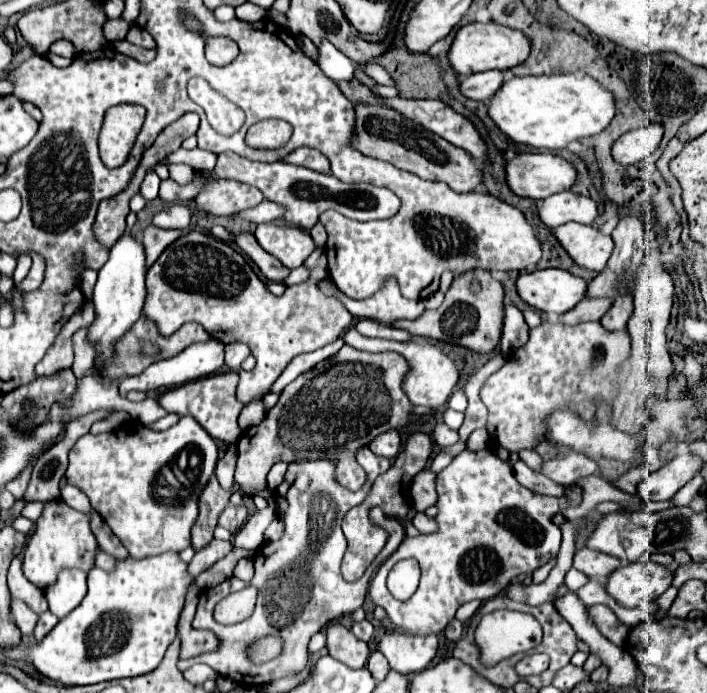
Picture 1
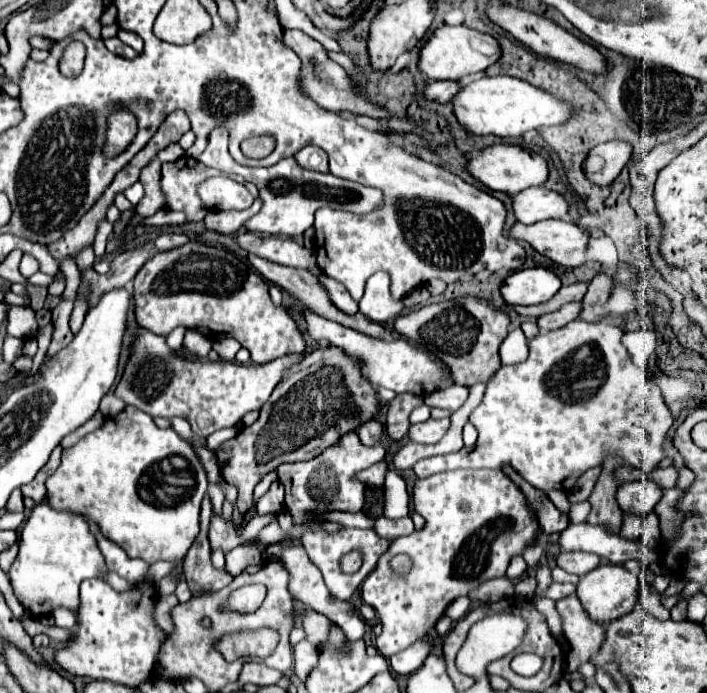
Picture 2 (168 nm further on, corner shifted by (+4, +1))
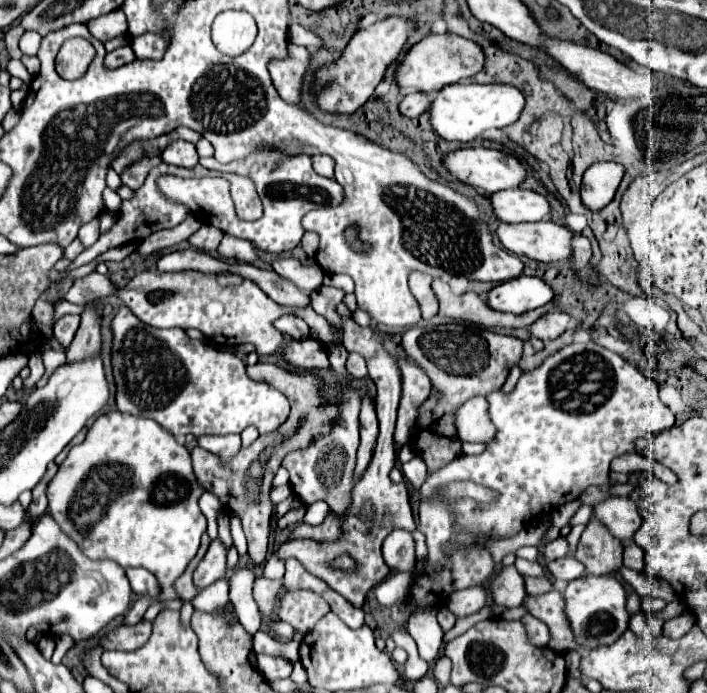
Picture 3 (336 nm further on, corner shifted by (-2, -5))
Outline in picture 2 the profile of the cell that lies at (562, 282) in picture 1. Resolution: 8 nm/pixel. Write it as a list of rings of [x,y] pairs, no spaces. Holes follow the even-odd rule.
[[[534,267],[510,275],[502,283],[500,293],[510,305],[538,305],[552,299],[560,285],[560,279],[552,271],[544,267]]]

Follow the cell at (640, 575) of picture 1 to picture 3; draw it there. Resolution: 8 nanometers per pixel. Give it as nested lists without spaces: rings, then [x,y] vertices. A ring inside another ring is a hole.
[[[584,575],[574,579],[564,589],[564,597],[574,637],[584,649],[610,645],[628,629],[630,613],[626,609],[626,589],[614,575]]]

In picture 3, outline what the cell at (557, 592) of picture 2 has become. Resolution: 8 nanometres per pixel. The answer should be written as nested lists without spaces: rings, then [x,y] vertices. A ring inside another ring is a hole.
[[[524,577],[526,579],[526,591],[528,591],[528,595],[542,595],[542,593],[546,593],[546,591],[554,591],[556,587],[554,587],[554,583],[550,581],[550,579],[546,579],[546,577],[542,577],[542,579],[534,579],[534,577]]]

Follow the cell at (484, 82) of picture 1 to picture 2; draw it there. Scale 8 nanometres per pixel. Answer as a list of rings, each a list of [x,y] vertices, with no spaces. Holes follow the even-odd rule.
[[[426,81],[426,87],[422,91],[422,97],[428,101],[448,103],[452,99],[452,91],[460,89],[456,81]]]

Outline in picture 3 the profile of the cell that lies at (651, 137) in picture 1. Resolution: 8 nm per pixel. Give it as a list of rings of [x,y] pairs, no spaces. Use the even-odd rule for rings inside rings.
[[[616,161],[594,163],[586,169],[582,179],[582,203],[596,211],[614,199],[614,193],[624,177],[624,165]]]

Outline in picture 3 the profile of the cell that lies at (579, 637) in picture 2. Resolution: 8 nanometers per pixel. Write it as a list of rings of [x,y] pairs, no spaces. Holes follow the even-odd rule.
[[[552,591],[552,593],[540,595],[540,597],[526,597],[524,605],[534,617],[538,617],[540,621],[544,621],[550,627],[550,635],[552,635],[550,647],[552,649],[556,649],[556,651],[564,651],[564,649],[578,651],[580,649],[578,643],[574,643],[574,635],[570,631],[570,621],[566,619],[566,613],[564,613],[566,599],[562,599],[562,593]]]

